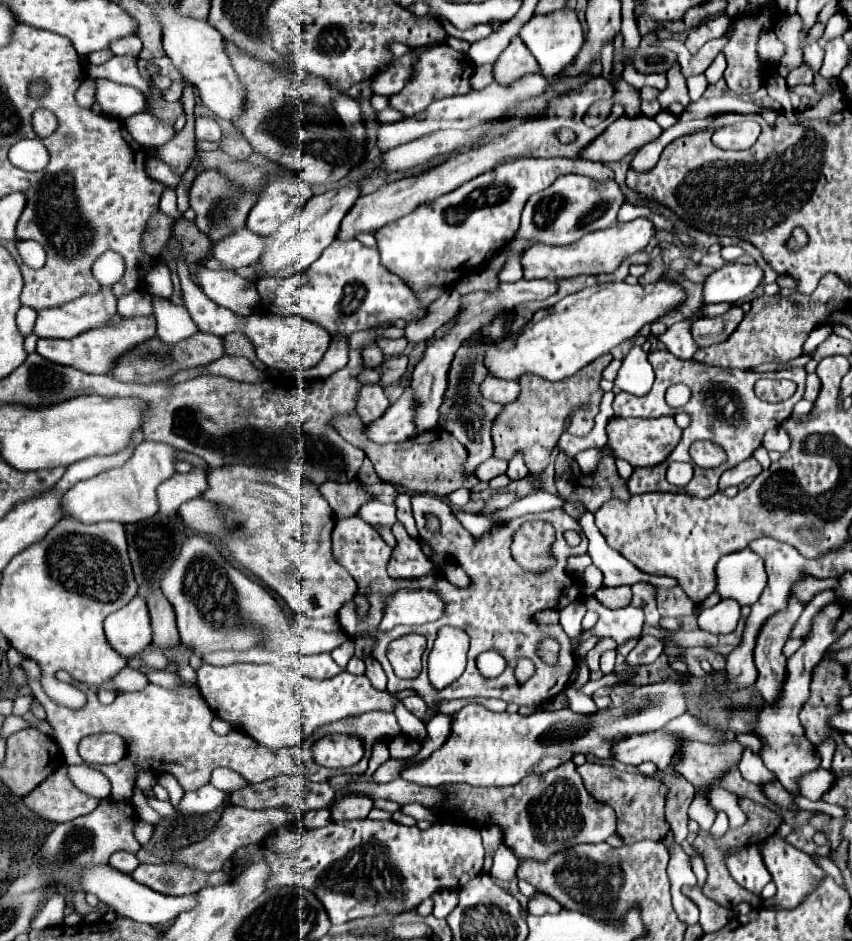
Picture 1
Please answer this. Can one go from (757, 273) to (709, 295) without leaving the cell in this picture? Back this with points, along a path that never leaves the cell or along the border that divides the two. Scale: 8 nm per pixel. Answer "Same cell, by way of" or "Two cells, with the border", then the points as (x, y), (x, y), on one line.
Same cell, by way of (735, 288)

